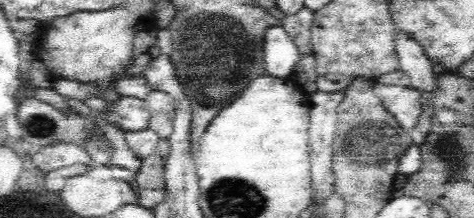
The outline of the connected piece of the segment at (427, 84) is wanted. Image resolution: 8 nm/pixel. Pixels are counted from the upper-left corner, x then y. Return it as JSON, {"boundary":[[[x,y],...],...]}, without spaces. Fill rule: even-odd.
{"boundary":[[[396,34],[396,52],[400,60],[400,70],[412,80],[412,88],[418,92],[434,94],[438,90],[438,74],[434,74],[434,64],[426,58],[424,50],[408,34]]]}

